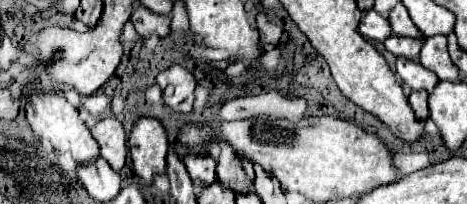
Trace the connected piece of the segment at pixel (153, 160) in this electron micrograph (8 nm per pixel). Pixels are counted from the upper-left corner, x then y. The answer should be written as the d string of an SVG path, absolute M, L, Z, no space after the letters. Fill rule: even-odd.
M140 119L130 135L128 145L134 163L134 173L146 185L152 185L154 175L166 171L168 139L162 125L156 119Z

